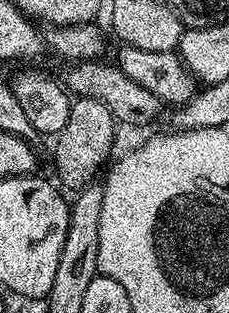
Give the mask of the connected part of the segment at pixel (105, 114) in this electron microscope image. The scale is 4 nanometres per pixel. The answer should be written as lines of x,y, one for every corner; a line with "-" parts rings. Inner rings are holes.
77,98
73,102
71,116
67,116
67,124
55,136
54,142
57,143
53,146
53,166
57,169
58,178
56,181
62,187
70,186
73,192
82,190
102,173
103,167
110,161
109,153
113,150
113,126
115,119
107,104
99,104
99,100
90,98

